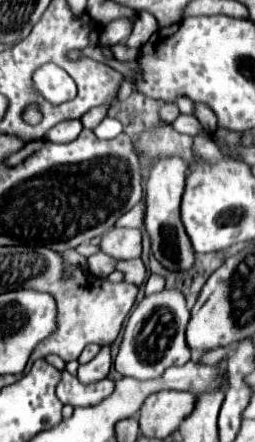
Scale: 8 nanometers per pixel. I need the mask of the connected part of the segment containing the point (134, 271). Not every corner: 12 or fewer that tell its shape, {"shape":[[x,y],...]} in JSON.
{"shape":[[139,258],[119,260],[117,270],[123,280],[141,284],[145,280],[145,264]]}

